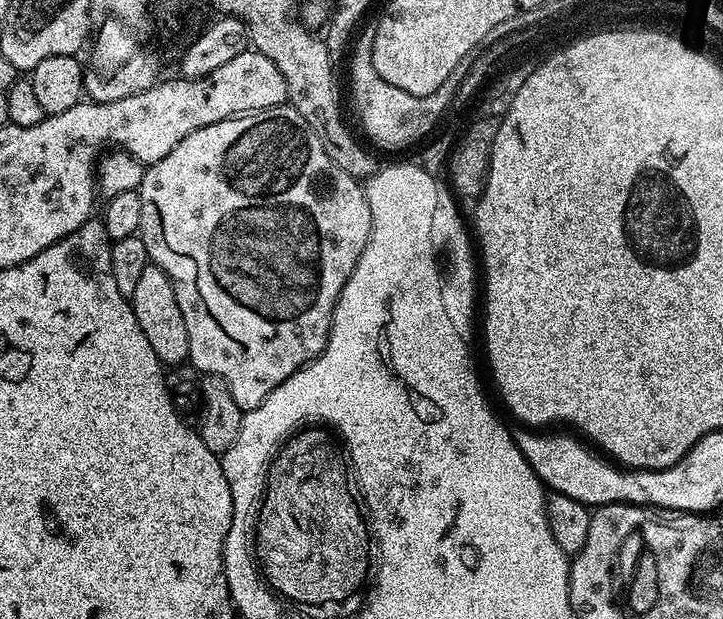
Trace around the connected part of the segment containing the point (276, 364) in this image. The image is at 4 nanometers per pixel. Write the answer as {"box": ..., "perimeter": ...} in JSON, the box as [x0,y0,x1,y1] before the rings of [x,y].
{"box":[138,106,372,410],"perimeter":[[[281,106],[249,112],[247,116],[231,116],[229,120],[214,122],[214,126],[194,130],[194,134],[190,134],[190,138],[182,138],[166,158],[145,167],[138,191],[142,198],[142,222],[138,234],[146,242],[149,261],[159,266],[174,286],[182,319],[186,321],[186,334],[190,334],[188,360],[197,373],[222,378],[226,386],[230,386],[230,394],[242,410],[257,408],[275,388],[290,378],[290,374],[318,358],[326,346],[342,286],[346,286],[362,250],[366,250],[372,229],[370,206],[361,181],[346,174],[346,170],[333,162],[298,110]]]}

